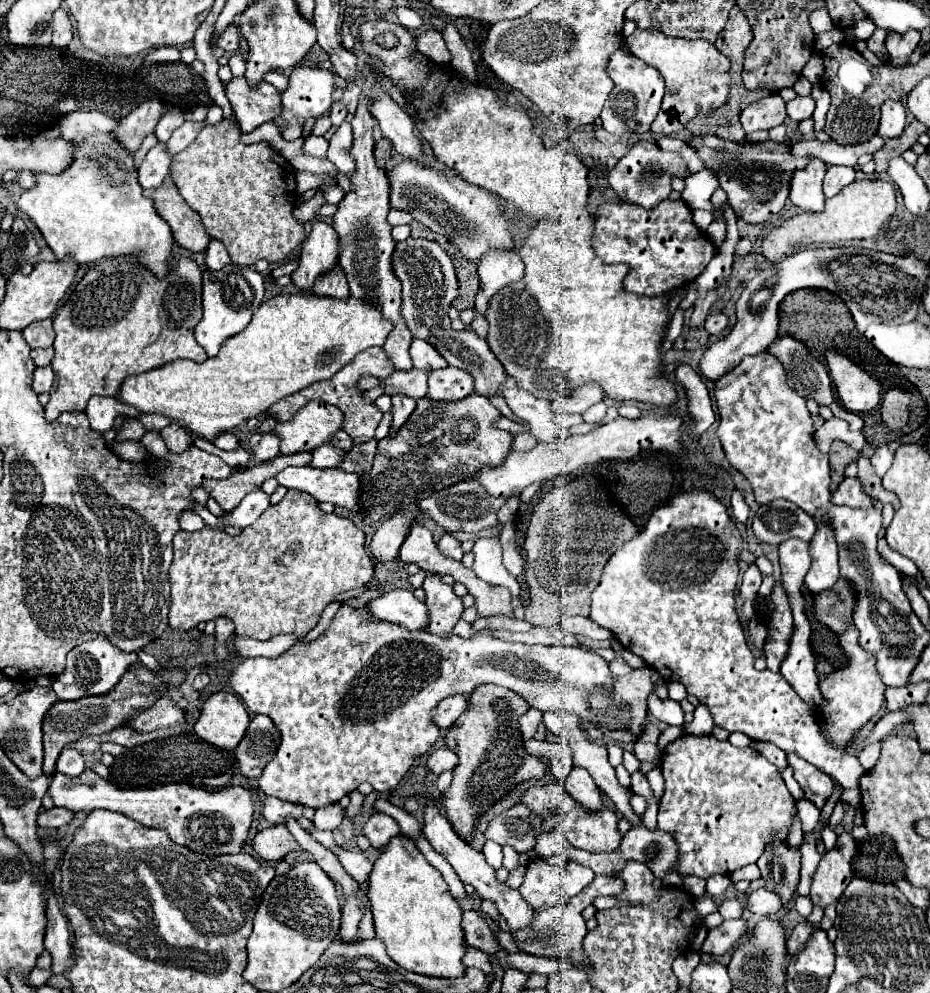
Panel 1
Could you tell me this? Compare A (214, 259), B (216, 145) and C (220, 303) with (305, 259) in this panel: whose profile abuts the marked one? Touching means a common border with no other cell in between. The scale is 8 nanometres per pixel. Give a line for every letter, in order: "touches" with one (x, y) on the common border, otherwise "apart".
A: apart
B: touches (302, 241)
C: apart

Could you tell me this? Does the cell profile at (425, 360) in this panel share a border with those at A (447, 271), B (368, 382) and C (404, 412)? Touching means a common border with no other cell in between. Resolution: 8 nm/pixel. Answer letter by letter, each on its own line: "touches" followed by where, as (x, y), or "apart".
A: touches (434, 347)
B: touches (422, 369)
C: apart

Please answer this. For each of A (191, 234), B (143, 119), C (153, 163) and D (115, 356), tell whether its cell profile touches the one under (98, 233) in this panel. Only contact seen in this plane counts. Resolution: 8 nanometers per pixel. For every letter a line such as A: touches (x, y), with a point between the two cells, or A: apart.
A: touches (159, 215)
B: touches (121, 143)
C: touches (138, 180)
D: touches (138, 263)

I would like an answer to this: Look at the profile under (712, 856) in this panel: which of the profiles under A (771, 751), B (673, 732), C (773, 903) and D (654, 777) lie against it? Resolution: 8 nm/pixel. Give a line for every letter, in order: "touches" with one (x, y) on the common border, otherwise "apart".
A: touches (766, 758)
B: touches (670, 743)
C: apart
D: touches (663, 783)

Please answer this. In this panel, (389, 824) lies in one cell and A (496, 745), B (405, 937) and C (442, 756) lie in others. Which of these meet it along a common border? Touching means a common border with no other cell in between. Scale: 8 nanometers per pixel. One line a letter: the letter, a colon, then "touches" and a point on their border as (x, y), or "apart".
A: apart
B: touches (391, 839)
C: apart

